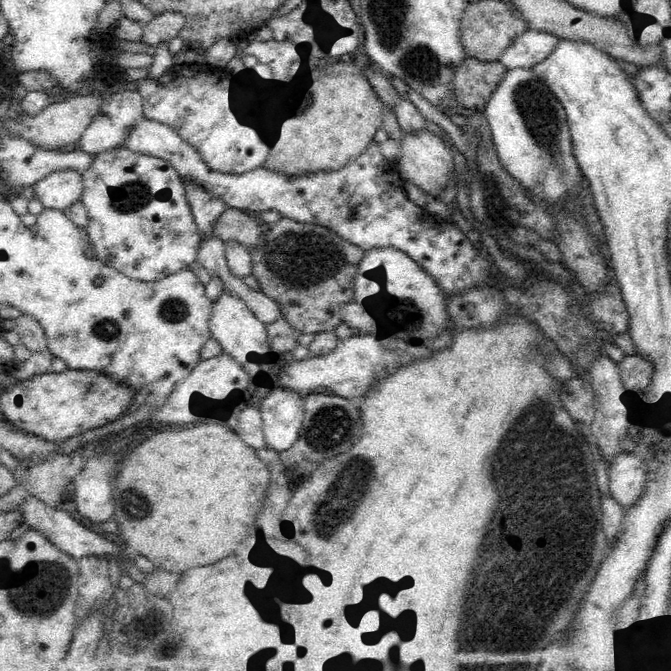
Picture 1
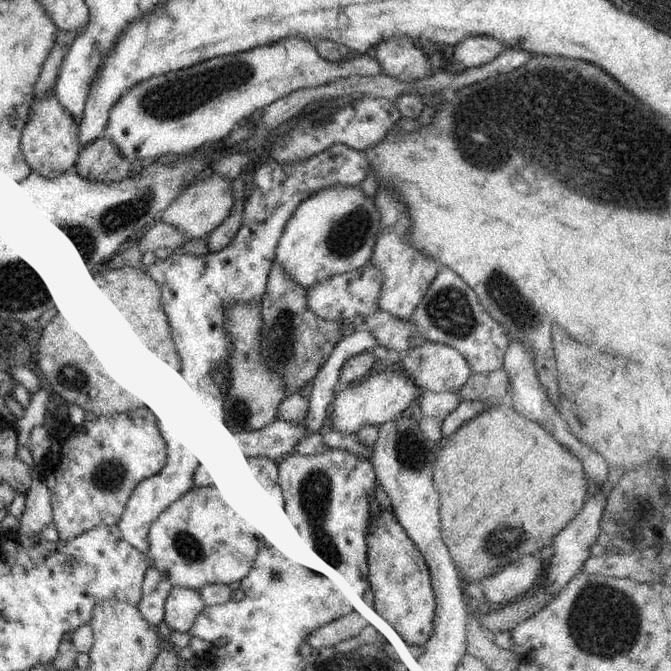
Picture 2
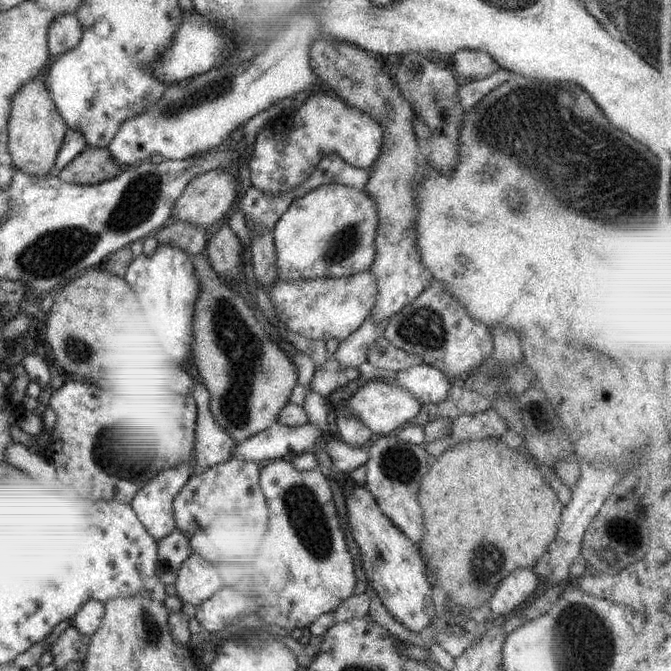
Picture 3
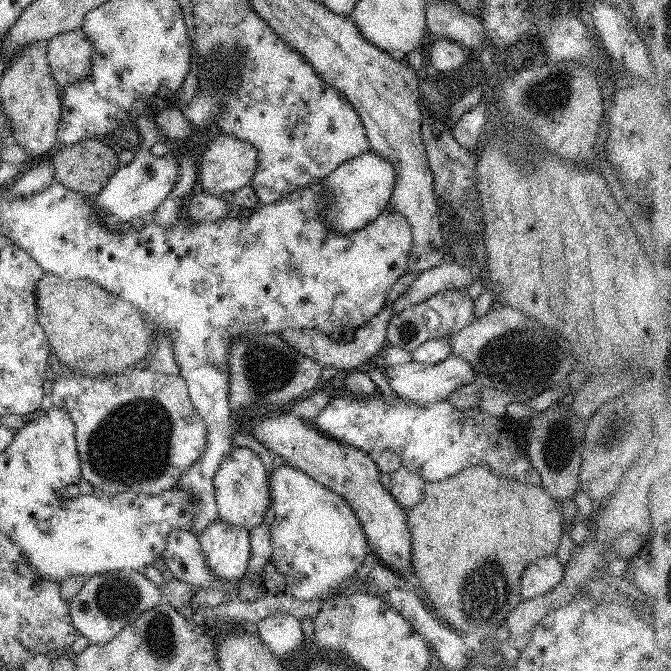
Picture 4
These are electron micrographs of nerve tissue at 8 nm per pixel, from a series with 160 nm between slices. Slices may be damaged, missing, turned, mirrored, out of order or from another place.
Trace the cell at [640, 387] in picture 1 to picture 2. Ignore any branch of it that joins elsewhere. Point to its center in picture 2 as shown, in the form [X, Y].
[396, 57]

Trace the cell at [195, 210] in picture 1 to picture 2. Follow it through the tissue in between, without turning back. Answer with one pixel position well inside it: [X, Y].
[277, 439]

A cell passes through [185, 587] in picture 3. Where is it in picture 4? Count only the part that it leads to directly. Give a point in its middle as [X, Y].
[227, 550]

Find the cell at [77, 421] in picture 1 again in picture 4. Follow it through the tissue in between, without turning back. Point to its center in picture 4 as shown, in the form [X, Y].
[351, 473]

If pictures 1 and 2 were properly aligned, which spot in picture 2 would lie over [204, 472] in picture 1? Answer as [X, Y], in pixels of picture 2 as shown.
[483, 456]

